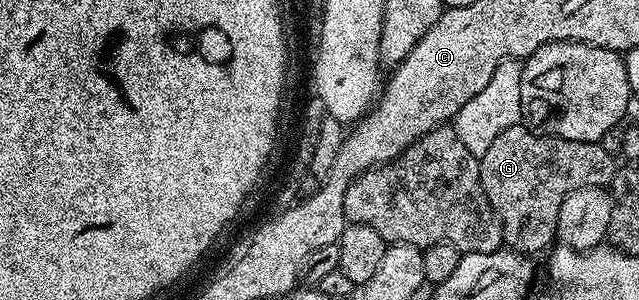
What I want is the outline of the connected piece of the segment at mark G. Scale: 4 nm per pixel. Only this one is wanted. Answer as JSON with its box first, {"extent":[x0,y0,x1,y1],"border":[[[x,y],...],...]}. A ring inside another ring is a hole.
{"extent":[478,123,618,255],"border":[[[523,123],[506,127],[506,131],[502,131],[502,135],[498,135],[494,143],[490,143],[486,155],[482,155],[478,160],[482,191],[486,191],[486,199],[500,219],[504,245],[525,255],[536,255],[539,249],[547,250],[557,240],[558,211],[562,207],[562,199],[566,199],[570,191],[578,191],[582,187],[611,186],[618,168],[617,158],[608,154],[597,142],[546,137]]]}

